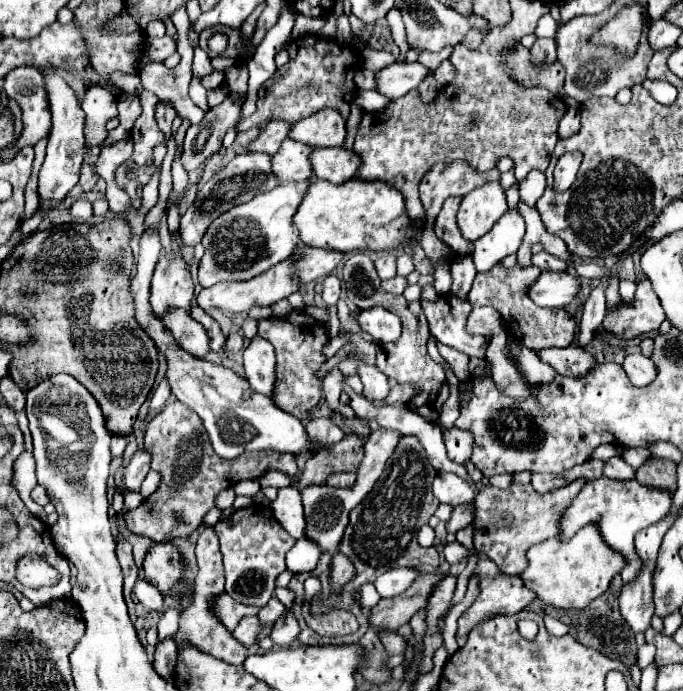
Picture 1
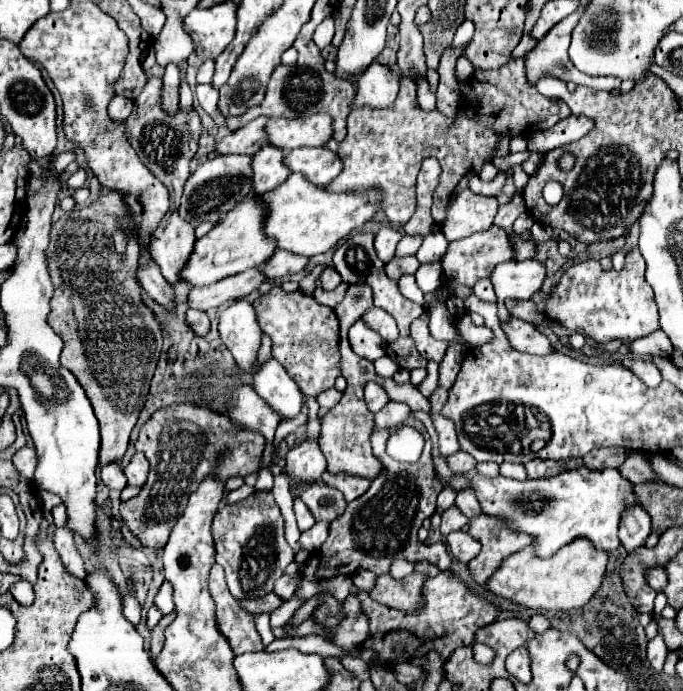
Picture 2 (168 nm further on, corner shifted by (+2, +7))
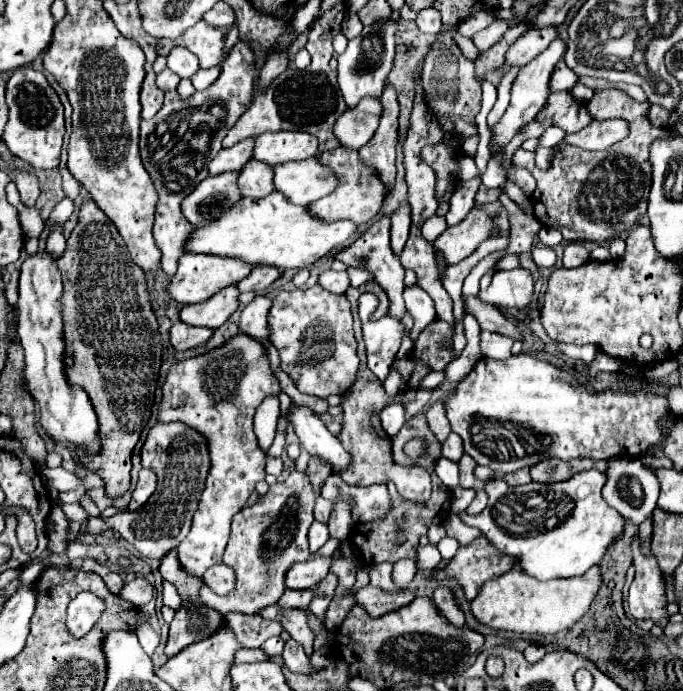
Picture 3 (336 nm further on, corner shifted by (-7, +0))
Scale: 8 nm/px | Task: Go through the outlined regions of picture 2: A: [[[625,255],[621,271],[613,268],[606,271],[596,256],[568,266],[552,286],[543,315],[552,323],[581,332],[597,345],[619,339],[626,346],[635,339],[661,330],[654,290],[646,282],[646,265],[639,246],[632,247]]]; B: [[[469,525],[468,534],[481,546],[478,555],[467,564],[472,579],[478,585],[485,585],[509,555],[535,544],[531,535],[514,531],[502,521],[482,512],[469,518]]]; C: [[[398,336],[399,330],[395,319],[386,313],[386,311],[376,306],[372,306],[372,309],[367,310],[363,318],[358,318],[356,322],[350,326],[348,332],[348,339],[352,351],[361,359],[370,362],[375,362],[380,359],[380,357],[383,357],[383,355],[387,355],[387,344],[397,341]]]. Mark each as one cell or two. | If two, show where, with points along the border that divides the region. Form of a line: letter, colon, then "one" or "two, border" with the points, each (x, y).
A: one
B: one
C: two, border (364, 318), (364, 321), (386, 344)

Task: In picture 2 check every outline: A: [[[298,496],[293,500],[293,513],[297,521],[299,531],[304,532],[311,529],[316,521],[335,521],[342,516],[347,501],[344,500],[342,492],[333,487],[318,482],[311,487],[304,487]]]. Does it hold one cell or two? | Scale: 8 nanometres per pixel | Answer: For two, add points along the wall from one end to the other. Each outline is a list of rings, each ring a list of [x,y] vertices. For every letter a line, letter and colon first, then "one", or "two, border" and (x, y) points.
A: two, border (298, 494), (306, 507), (316, 520)

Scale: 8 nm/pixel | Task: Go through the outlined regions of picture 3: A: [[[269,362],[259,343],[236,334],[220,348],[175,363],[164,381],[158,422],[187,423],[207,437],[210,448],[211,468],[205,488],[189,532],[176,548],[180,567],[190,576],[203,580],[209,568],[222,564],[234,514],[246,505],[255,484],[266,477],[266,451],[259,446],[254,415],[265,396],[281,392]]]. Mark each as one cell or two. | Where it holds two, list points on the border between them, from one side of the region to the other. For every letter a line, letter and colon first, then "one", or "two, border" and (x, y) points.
A: one

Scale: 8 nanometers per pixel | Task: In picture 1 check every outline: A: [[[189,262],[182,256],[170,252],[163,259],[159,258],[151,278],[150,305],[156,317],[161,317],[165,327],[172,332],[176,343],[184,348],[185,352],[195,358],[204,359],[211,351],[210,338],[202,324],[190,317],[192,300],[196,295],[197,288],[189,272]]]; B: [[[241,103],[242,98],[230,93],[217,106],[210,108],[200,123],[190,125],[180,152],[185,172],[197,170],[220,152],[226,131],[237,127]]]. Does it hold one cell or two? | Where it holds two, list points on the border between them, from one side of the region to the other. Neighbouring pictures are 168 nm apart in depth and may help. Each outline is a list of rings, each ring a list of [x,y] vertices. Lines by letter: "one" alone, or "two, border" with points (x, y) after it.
A: two, border (189, 312), (182, 308), (172, 308), (161, 317)
B: one

